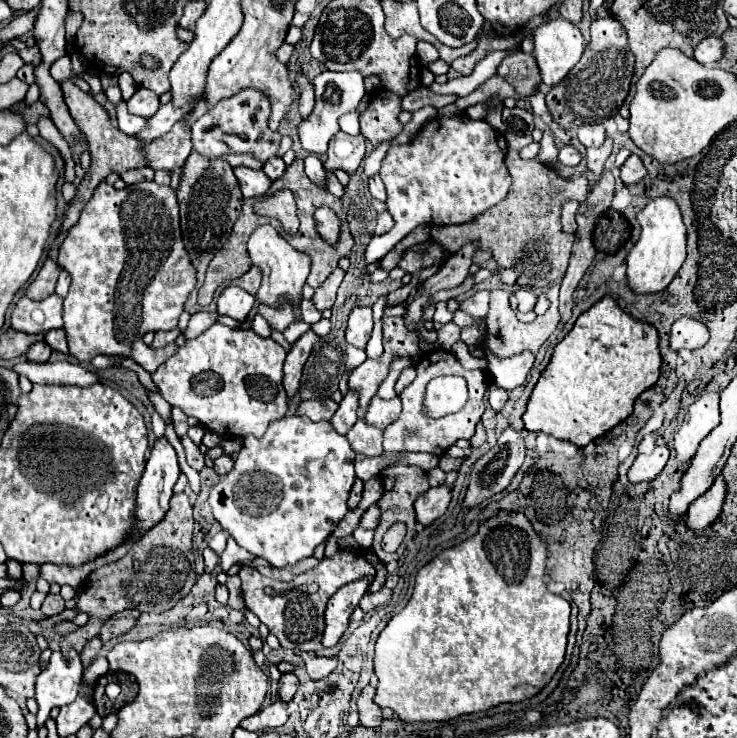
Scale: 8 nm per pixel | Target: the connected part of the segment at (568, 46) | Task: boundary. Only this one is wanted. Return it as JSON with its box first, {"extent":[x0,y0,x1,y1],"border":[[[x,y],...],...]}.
{"extent":[533,18,585,88],"border":[[[563,18],[541,24],[535,30],[533,42],[533,56],[541,72],[541,82],[549,88],[567,76],[567,72],[579,62],[585,50],[579,28]]]}

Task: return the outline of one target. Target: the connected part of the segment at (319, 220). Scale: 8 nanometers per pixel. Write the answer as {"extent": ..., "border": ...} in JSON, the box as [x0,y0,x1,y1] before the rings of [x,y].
{"extent":[314,207,340,244],"border":[[[320,207],[316,210],[314,219],[318,233],[326,242],[331,242],[330,244],[338,242],[340,221],[333,210],[328,207]]]}

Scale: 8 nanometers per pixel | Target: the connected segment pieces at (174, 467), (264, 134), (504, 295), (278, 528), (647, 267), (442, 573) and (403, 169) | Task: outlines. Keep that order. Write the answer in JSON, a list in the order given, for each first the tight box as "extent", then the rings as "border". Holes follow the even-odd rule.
[{"extent":[129,436,179,538],"border":[[[165,436],[157,438],[153,448],[151,448],[151,456],[147,460],[147,468],[143,472],[143,478],[137,486],[137,512],[135,512],[135,524],[133,524],[133,532],[129,532],[129,538],[141,538],[143,534],[147,534],[157,522],[161,522],[165,518],[165,512],[169,510],[169,500],[173,496],[173,486],[179,478],[179,464],[177,464],[177,454],[175,448],[169,444],[169,440]]]},{"extent":[191,88,281,162],"border":[[[255,88],[241,90],[239,94],[221,100],[209,112],[205,112],[193,126],[191,126],[191,142],[193,150],[203,156],[227,156],[227,154],[243,154],[249,152],[261,162],[267,162],[275,156],[281,136],[279,132],[269,130],[269,100]]]},{"extent":[483,286,559,358],"border":[[[553,286],[547,292],[549,298],[549,308],[547,312],[533,320],[533,322],[522,323],[516,317],[516,313],[511,309],[509,298],[512,292],[505,289],[496,289],[491,292],[491,306],[489,306],[489,314],[487,314],[487,330],[485,330],[485,338],[483,338],[483,346],[489,348],[489,352],[497,358],[511,358],[523,350],[531,350],[533,354],[539,352],[539,348],[543,346],[543,342],[553,334],[553,330],[559,324],[559,300],[557,300],[557,286]],[[499,296],[499,298],[497,298]]]},{"extent":[209,416,355,568],"border":[[[285,416],[269,424],[261,438],[247,436],[243,440],[233,470],[225,474],[209,494],[213,516],[245,550],[265,558],[275,568],[291,566],[311,556],[315,546],[319,546],[347,514],[347,498],[355,482],[353,460],[355,452],[347,438],[337,434],[331,422],[313,422],[305,416]]]},{"extent":[625,198,685,294],"border":[[[655,198],[637,214],[637,222],[641,224],[641,240],[625,258],[627,286],[635,294],[663,292],[685,262],[685,224],[679,206],[673,198]]]},{"extent":[373,512,571,722],"border":[[[501,512],[497,518],[491,518],[485,524],[481,524],[479,532],[473,538],[461,542],[459,546],[445,550],[443,554],[433,558],[429,564],[425,564],[415,576],[415,588],[413,588],[411,600],[399,614],[395,614],[389,620],[389,624],[377,638],[375,652],[373,652],[373,668],[375,668],[375,676],[379,680],[375,704],[379,708],[391,708],[395,712],[395,716],[403,722],[431,722],[431,720],[441,722],[441,720],[451,720],[451,718],[457,718],[463,714],[483,712],[483,710],[499,706],[499,704],[517,704],[517,702],[523,702],[523,700],[539,694],[543,690],[543,686],[547,686],[551,682],[557,668],[563,664],[567,634],[569,634],[569,610],[571,610],[569,602],[565,598],[551,594],[547,590],[547,586],[543,582],[545,560],[547,560],[547,548],[545,548],[543,540],[537,536],[537,532],[533,530],[531,522],[523,514]]]},{"extent":[365,112,511,262],"border":[[[463,112],[451,118],[435,116],[411,142],[391,146],[381,162],[379,176],[387,190],[387,210],[395,226],[369,242],[365,262],[379,262],[399,240],[419,226],[467,224],[505,200],[511,188],[505,154],[505,136],[485,120],[473,120]]]}]

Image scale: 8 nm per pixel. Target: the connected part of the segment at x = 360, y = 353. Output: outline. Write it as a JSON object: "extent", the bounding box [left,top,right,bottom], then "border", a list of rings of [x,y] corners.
{"extent":[345,346,367,368],"border":[[[347,346],[345,354],[347,354],[347,358],[345,358],[347,368],[357,368],[359,364],[363,364],[363,362],[367,360],[365,350],[359,350],[359,348],[355,348],[355,346]]]}

